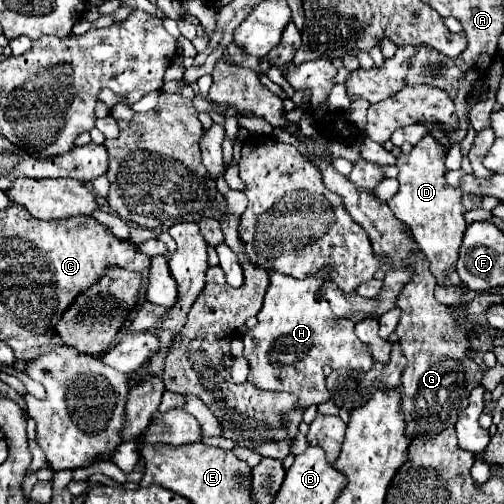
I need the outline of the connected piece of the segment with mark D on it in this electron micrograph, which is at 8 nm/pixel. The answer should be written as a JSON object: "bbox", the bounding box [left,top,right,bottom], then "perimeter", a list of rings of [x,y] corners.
{"bbox":[388,136,466,286],"perimeter":[[[432,136],[422,138],[410,154],[402,154],[396,160],[398,168],[398,192],[388,200],[390,210],[398,220],[402,220],[414,234],[418,246],[430,260],[430,272],[436,276],[442,286],[462,286],[462,280],[456,272],[456,260],[460,244],[466,232],[464,208],[462,208],[462,190],[448,186],[444,178],[444,156],[446,150]]]}

